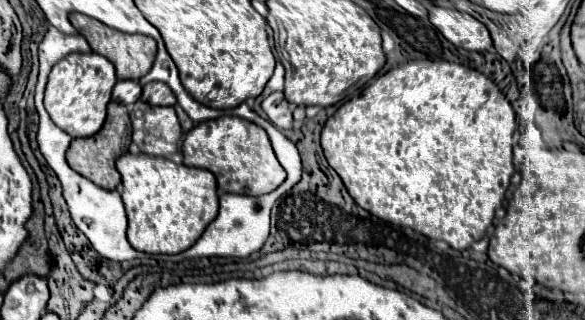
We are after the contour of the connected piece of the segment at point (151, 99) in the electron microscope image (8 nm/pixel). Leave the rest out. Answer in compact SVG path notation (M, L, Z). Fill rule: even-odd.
M149 82L147 86L143 86L141 100L149 102L151 106L175 106L177 104L171 88L165 82Z

